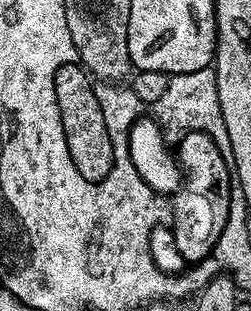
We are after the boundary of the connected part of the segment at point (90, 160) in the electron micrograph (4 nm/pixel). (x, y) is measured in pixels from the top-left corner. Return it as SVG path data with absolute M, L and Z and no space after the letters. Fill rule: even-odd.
M81 64L65 65L56 71L54 90L56 103L60 107L60 123L64 123L64 139L68 143L68 155L84 175L84 179L100 181L109 173L113 163L112 142L104 125L103 112L96 101L95 82Z

